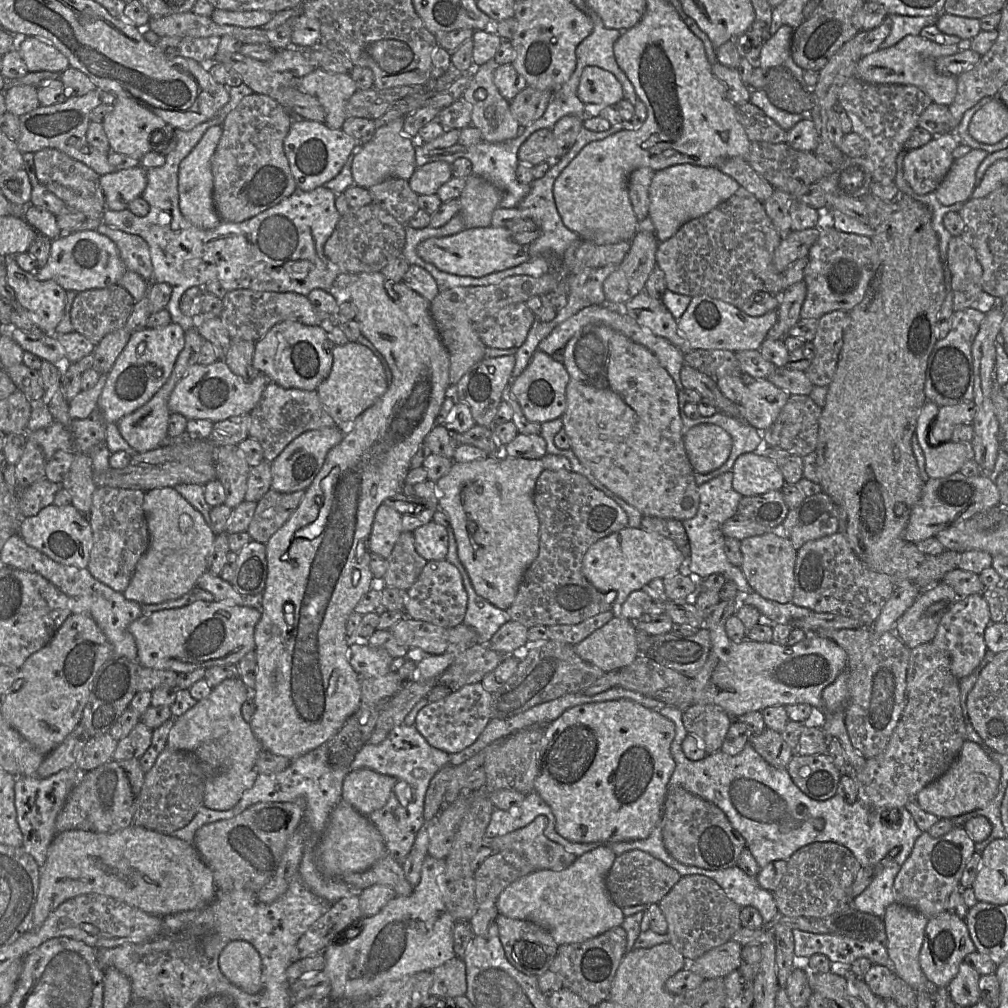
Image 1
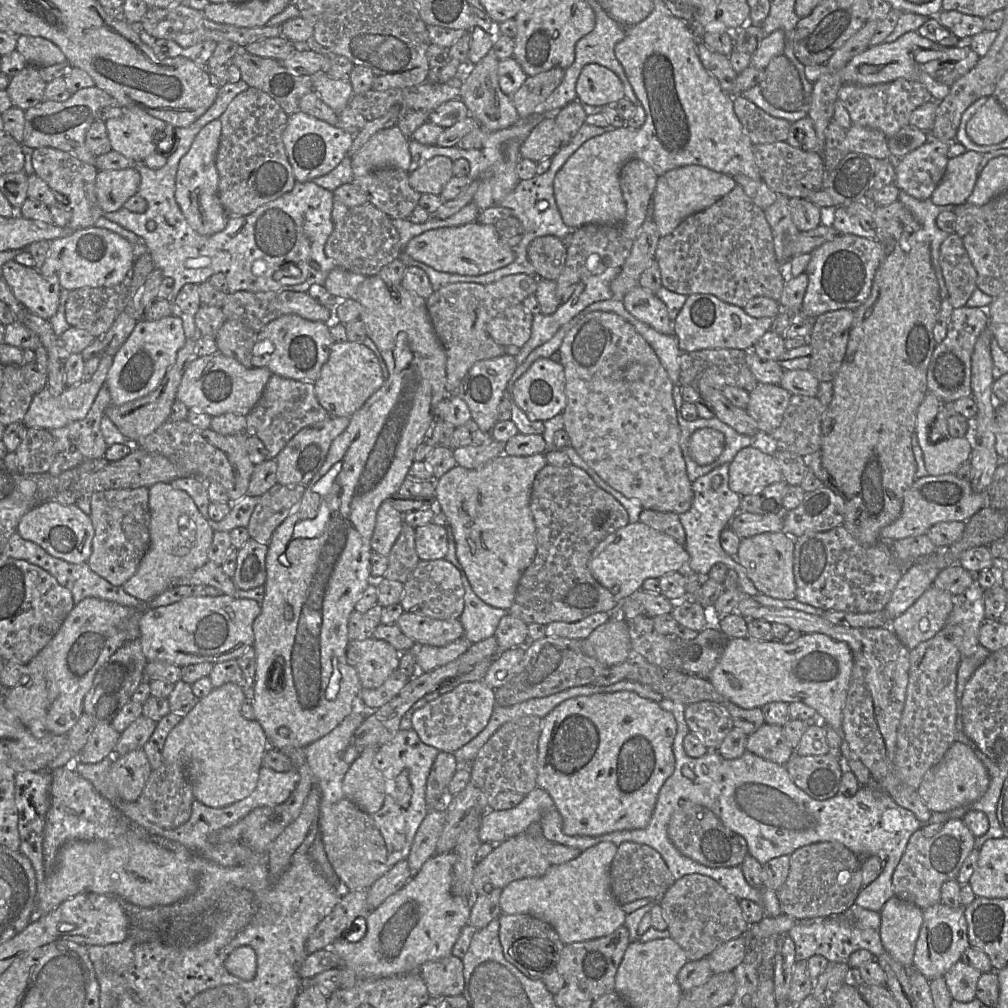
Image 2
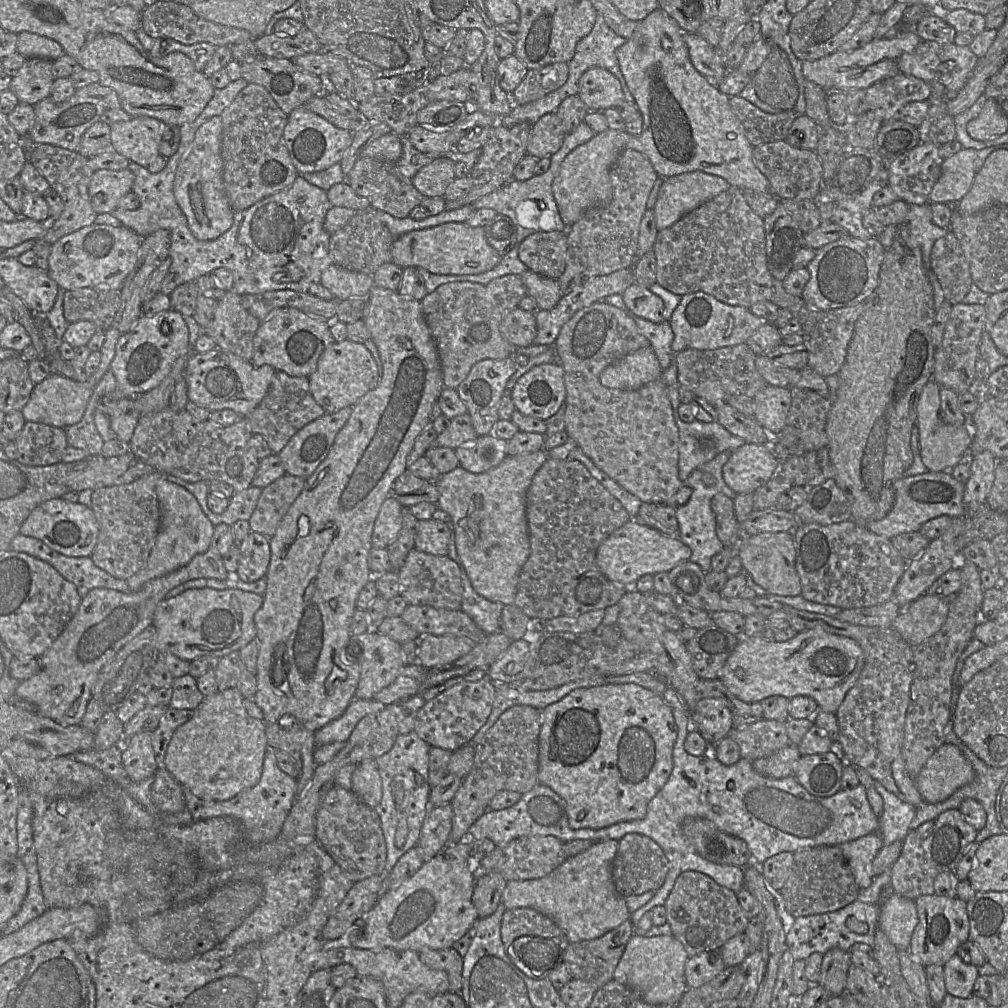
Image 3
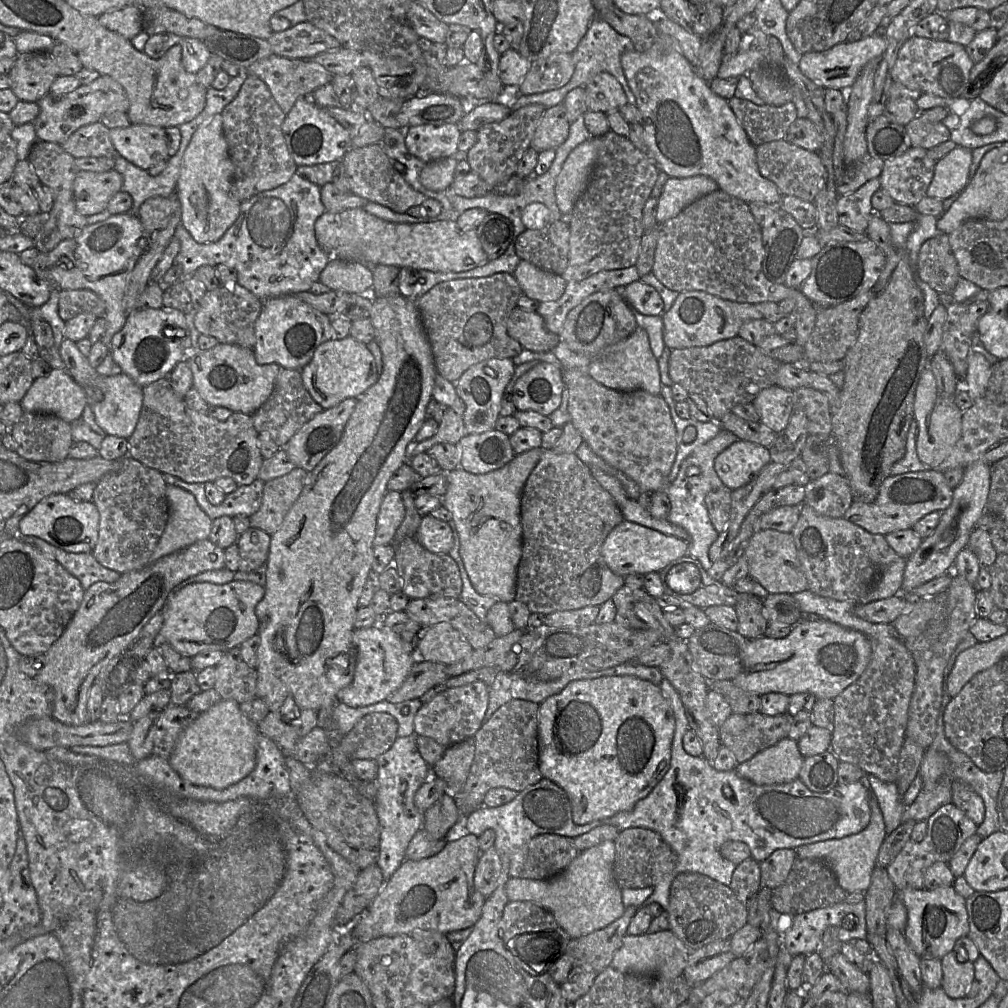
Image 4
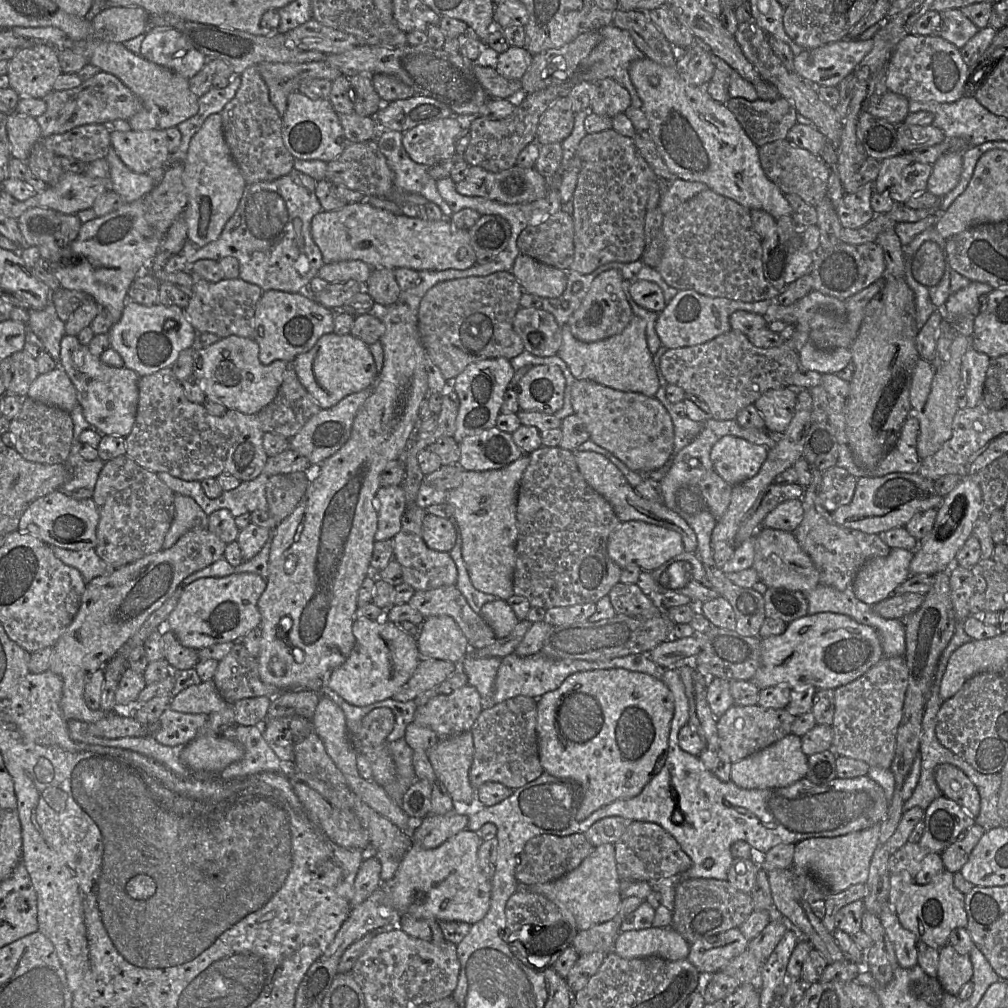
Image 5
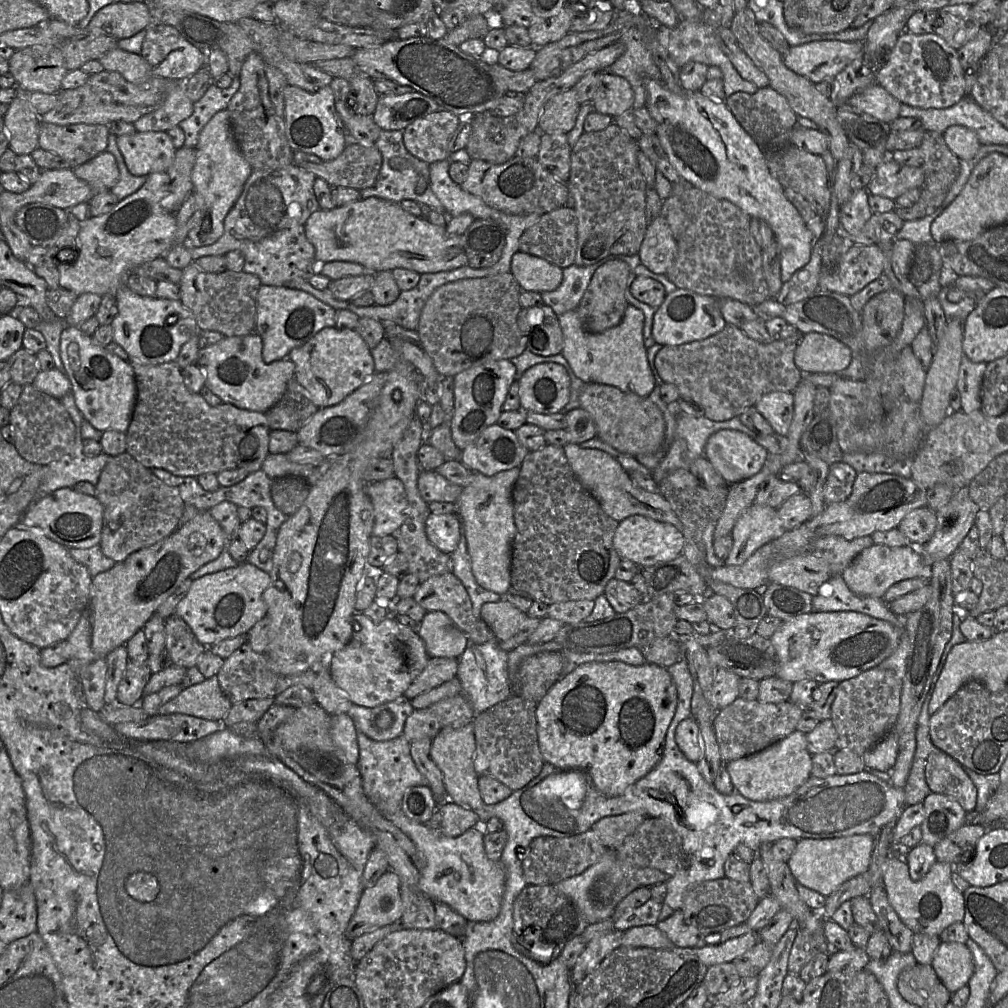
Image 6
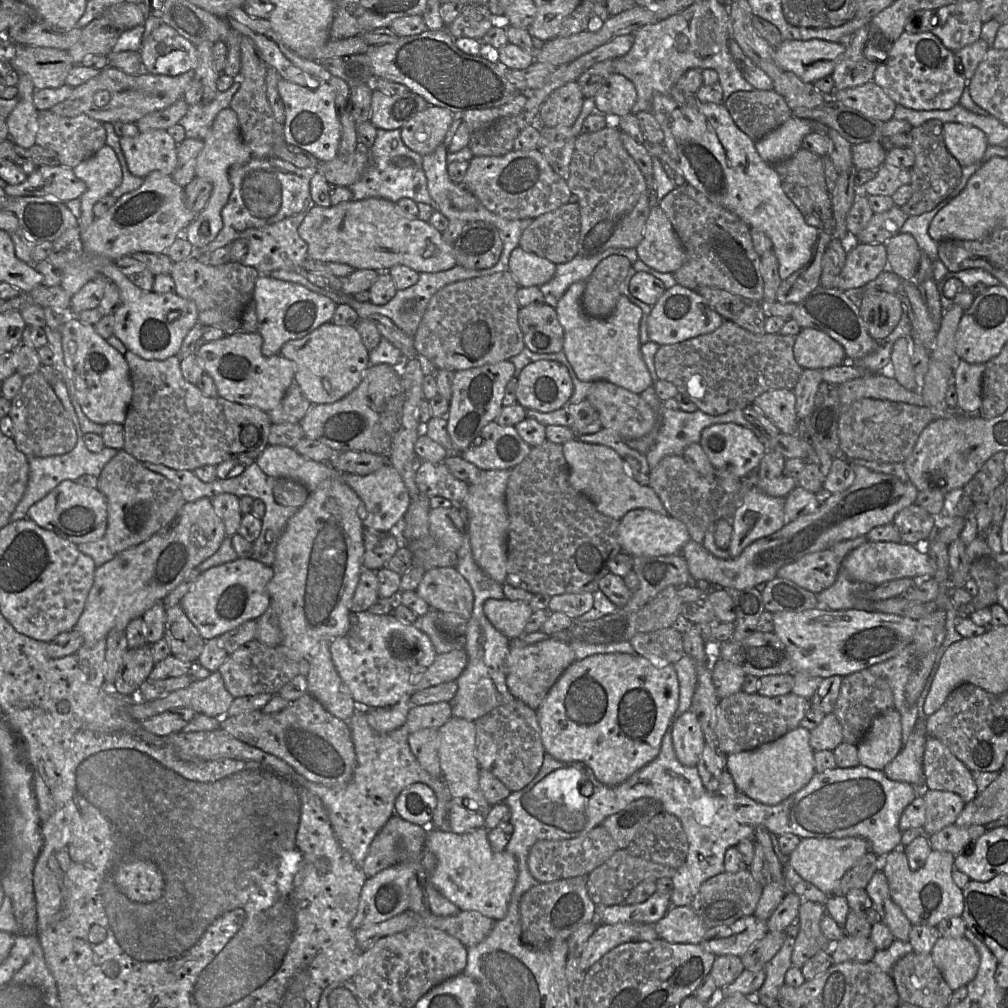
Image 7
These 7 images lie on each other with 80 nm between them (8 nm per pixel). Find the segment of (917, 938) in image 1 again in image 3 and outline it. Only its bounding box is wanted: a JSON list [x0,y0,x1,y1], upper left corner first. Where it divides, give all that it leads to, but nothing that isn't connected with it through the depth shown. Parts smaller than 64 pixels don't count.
[879,893,918,951]

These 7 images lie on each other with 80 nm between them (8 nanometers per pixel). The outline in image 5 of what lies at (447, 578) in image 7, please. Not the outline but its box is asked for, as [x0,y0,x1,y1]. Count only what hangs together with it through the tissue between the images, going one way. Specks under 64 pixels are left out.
[408,585,497,650]

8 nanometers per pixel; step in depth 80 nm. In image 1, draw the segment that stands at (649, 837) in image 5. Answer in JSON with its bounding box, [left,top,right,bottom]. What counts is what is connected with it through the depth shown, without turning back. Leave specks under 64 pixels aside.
[606,850,680,909]

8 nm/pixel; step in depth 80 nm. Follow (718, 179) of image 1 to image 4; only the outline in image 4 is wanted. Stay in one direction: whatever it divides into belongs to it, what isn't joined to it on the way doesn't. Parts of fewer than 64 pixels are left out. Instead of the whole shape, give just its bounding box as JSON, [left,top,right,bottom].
[656,175,718,225]

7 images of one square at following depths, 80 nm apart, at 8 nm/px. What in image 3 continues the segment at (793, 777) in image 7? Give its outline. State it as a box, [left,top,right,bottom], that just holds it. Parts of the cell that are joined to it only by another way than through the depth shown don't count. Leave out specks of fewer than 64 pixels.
[752,743,800,779]

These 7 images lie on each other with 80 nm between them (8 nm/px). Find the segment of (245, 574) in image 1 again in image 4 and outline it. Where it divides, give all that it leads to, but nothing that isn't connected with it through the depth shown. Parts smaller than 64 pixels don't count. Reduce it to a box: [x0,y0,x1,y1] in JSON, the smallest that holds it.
[237,527,271,572]

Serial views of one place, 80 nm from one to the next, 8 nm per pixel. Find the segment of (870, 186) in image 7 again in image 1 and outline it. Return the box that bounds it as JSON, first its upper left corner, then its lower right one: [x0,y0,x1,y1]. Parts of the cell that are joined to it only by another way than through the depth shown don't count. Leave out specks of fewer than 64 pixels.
[904,132,960,195]

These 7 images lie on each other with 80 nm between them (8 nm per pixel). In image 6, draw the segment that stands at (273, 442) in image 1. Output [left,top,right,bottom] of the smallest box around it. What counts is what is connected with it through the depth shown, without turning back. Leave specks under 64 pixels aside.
[265,377,318,432]

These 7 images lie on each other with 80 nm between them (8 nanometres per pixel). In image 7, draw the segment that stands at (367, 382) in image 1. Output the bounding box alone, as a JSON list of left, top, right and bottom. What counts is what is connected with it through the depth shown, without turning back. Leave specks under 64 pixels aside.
[279,322,370,405]

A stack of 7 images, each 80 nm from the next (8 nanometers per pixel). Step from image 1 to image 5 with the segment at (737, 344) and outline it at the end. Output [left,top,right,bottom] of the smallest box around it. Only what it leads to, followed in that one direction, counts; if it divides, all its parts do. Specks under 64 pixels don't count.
[656,290,775,349]

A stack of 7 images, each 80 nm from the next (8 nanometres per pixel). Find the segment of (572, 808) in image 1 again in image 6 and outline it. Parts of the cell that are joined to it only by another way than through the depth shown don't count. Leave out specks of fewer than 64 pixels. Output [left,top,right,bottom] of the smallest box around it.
[537,661,677,795]

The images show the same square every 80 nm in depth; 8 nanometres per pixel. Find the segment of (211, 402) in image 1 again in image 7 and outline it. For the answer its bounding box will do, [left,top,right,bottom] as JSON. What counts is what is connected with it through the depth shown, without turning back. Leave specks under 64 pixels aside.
[197,331,295,412]

